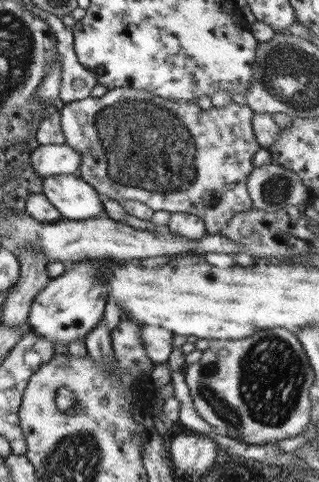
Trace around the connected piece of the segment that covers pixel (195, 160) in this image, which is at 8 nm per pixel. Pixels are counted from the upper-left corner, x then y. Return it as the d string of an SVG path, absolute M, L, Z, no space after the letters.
M116 87L110 90L107 89L100 97L88 96L84 99L64 104L59 114L64 144L79 153L77 175L84 183L94 187L98 195L104 195L104 197L118 203L124 200L138 201L147 205L152 211L180 212L195 215L204 222L206 235L219 233L227 224L227 221L236 213L251 210L251 200L245 189L245 181L253 168L251 164L252 155L258 151L260 146L256 142L254 134L252 134L250 119L252 119L253 111L246 104L239 105L231 101L223 108L211 107L208 110L202 110L194 103L162 99L145 91Z

